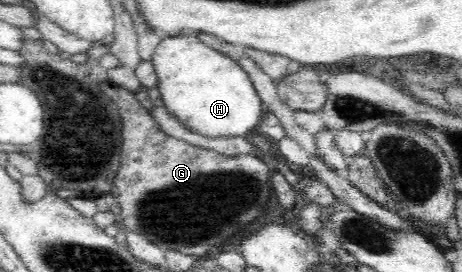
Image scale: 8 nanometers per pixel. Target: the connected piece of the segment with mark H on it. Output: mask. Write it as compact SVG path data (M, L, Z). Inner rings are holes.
M179 34L172 38L164 38L155 48L152 66L158 80L156 86L164 107L172 116L180 120L188 129L210 138L226 138L227 136L249 136L252 128L263 118L265 106L258 97L248 74L232 57L220 53L212 46L200 41L196 35Z

